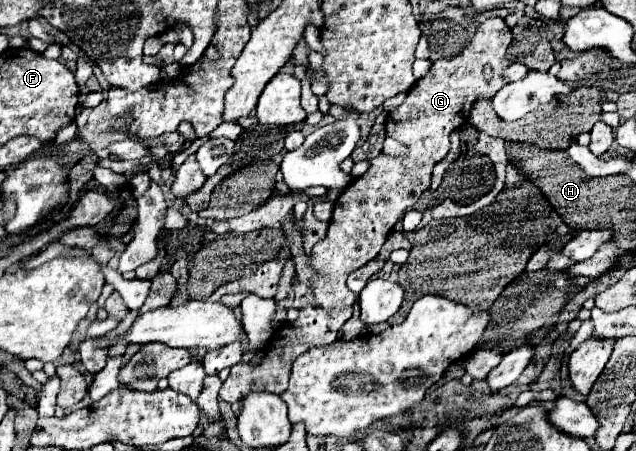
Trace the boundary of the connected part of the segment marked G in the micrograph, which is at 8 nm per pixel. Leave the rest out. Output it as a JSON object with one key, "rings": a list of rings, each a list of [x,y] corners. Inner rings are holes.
{"rings":[[[494,17],[478,25],[472,43],[468,43],[456,57],[438,59],[432,63],[430,73],[414,83],[406,93],[406,101],[388,115],[386,133],[408,147],[404,157],[392,157],[380,153],[370,159],[370,167],[364,175],[356,177],[336,199],[332,219],[328,225],[326,239],[318,241],[312,247],[312,253],[306,257],[310,267],[312,295],[318,307],[338,309],[354,305],[358,299],[356,293],[348,291],[346,277],[358,267],[372,261],[380,247],[386,241],[386,235],[394,223],[414,207],[422,191],[430,187],[430,175],[436,161],[448,153],[448,135],[450,131],[466,123],[470,109],[478,97],[492,99],[507,82],[503,72],[513,63],[508,55],[510,29],[504,19]],[[482,65],[493,65],[494,76],[491,81],[484,81]]]}

